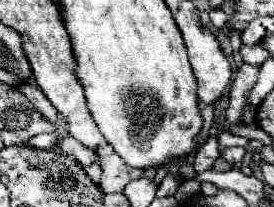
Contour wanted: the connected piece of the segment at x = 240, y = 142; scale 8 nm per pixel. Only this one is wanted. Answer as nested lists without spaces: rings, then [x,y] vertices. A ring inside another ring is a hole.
[[[222,131],[217,136],[217,140],[218,140],[220,151],[226,147],[231,147],[231,146],[241,146],[245,148],[250,141],[247,138],[231,134],[227,131]]]

